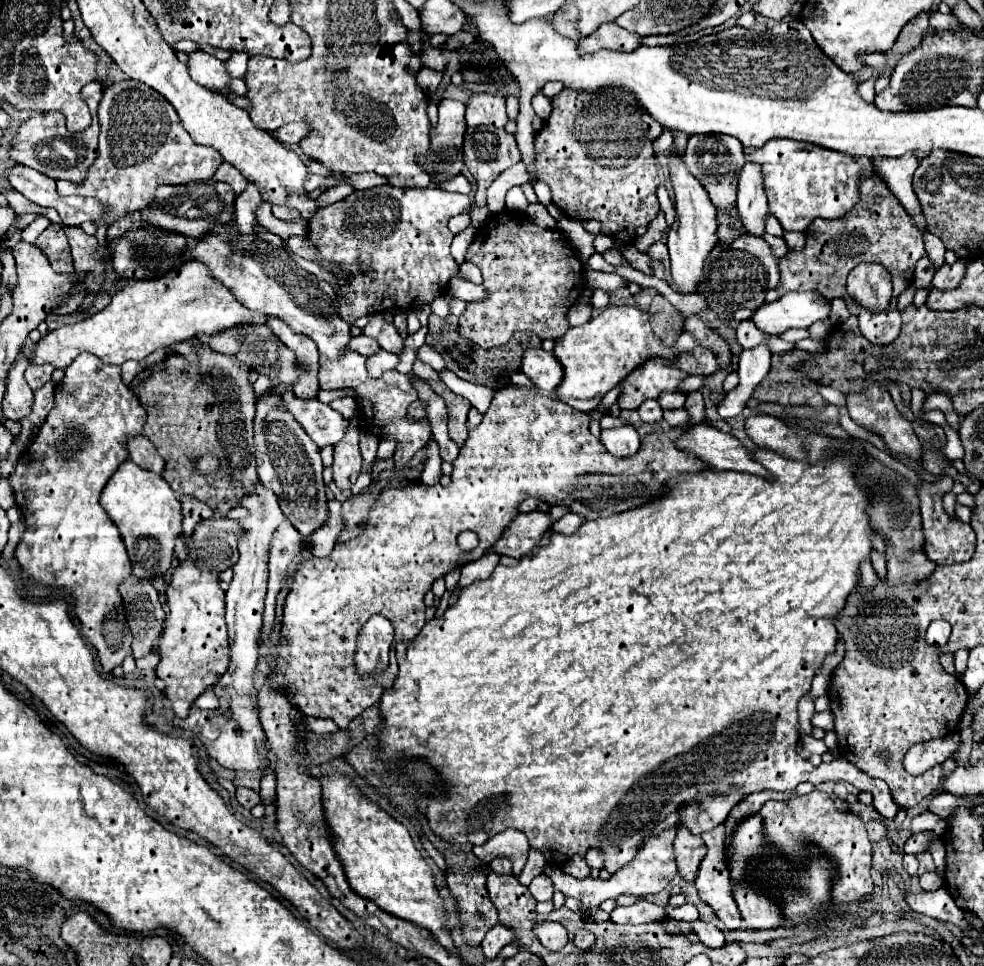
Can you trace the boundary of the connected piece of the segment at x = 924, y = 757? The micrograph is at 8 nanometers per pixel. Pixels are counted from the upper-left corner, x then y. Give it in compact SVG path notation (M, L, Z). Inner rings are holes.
M950 734L946 738L936 738L936 740L914 744L904 756L904 768L910 774L926 772L928 768L942 764L948 756L952 756L956 752L958 744L960 744L958 734Z

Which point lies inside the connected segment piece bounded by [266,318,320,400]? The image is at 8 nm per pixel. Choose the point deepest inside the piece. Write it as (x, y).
(306, 387)

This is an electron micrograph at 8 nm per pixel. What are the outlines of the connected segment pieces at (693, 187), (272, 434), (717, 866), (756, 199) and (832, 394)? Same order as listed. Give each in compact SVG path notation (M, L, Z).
M670 152L668 168L676 192L676 222L670 226L668 242L666 242L670 250L670 272L674 284L678 286L678 292L682 296L688 296L698 290L700 278L704 274L704 262L710 256L712 248L716 246L716 208L710 202L710 196L704 190L704 186L696 182L696 176L688 172L682 154Z
M266 392L256 400L254 446L260 482L276 492L284 516L304 538L308 538L328 520L328 496L322 480L320 448L316 448L304 428L292 420L292 414L284 408L284 400L274 392Z
M724 824L716 826L712 832L704 832L708 854L702 860L696 874L696 890L700 898L716 912L730 930L741 927L741 914L730 894L730 876L724 860Z
M746 160L746 164L738 172L738 212L744 220L744 226L750 234L762 236L764 234L764 218L768 214L768 200L762 188L762 176L760 176L760 164L752 164L752 160Z
M818 384L818 392L822 394L822 398L824 398L826 402L830 402L830 404L834 404L834 406L844 406L844 404L846 404L846 402L844 402L844 394L842 394L842 392L832 390L832 388L824 386L824 384Z

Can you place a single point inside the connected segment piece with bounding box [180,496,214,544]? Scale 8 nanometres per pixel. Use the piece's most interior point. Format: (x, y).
(194, 511)

